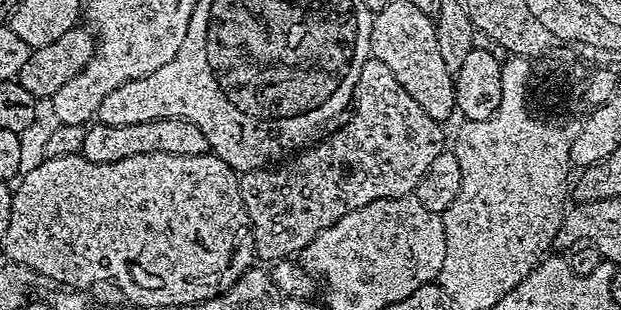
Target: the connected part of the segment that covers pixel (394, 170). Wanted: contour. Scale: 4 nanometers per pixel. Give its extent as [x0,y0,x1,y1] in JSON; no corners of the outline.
[240,59,445,262]

